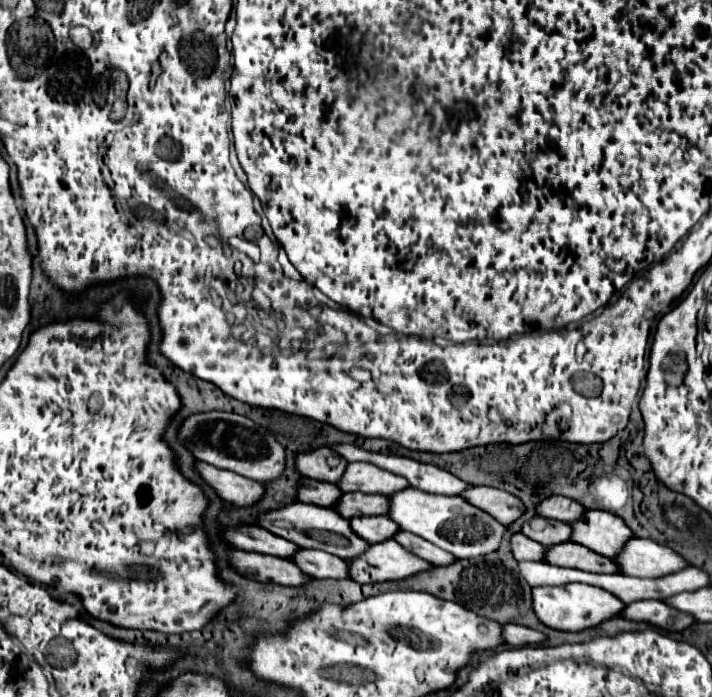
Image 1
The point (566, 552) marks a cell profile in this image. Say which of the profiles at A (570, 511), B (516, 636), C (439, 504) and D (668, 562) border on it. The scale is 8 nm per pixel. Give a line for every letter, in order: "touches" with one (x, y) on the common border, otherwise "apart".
A: apart
B: apart
C: apart
D: touches (617, 565)

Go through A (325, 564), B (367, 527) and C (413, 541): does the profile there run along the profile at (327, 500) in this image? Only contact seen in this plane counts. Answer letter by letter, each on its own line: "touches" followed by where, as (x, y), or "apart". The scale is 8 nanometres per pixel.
A: apart
B: apart
C: apart

